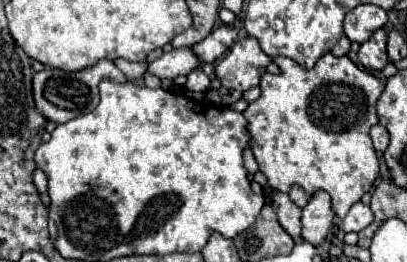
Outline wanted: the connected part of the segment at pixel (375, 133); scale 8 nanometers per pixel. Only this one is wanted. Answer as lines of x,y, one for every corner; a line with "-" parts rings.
373,125
371,127
371,139
373,139
373,145
377,151
385,151
387,145
389,145
389,133
383,125

